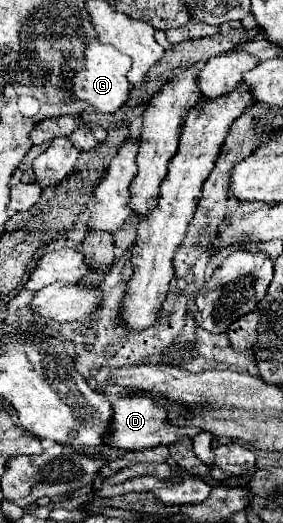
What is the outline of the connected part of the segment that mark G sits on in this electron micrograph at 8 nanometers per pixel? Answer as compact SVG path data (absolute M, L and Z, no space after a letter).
M92 43L84 51L86 61L80 73L76 73L72 81L74 97L90 103L96 111L118 111L130 99L130 83L126 73L130 69L130 57L114 51L114 47L106 47L102 43Z

